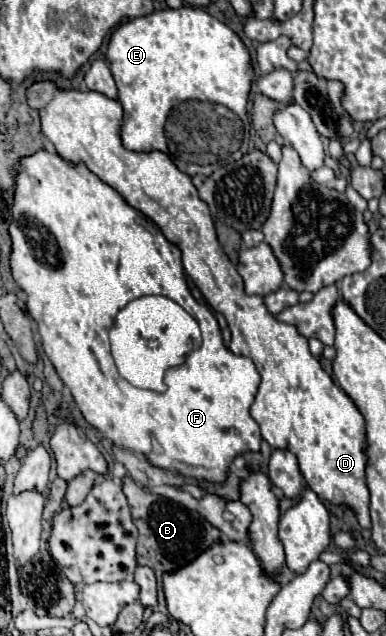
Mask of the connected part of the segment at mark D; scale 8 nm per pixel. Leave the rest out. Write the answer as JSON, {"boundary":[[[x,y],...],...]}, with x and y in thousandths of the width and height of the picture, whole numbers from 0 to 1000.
{"boundary":[[[88,126],[67,138],[67,160],[83,173],[98,176],[109,208],[119,217],[140,226],[145,239],[176,252],[176,255],[218,255],[238,274],[249,274],[264,286],[290,292],[342,327],[363,330],[373,340],[383,340],[435,377],[461,377],[461,390],[472,396],[472,418],[482,431],[497,437],[508,453],[523,459],[534,475],[544,478],[549,487],[580,494],[591,516],[601,522],[601,535],[591,550],[637,560],[658,569],[679,601],[668,607],[663,626],[648,638],[653,657],[668,664],[679,689],[705,701],[725,708],[751,708],[772,726],[777,726],[777,742],[793,755],[793,764],[808,767],[824,783],[855,789],[855,792],[891,792],[902,796],[922,814],[927,824],[948,833],[959,833],[959,774],[948,764],[948,730],[953,730],[953,714],[948,714],[948,670],[933,645],[922,642],[917,629],[876,607],[865,597],[839,585],[829,569],[803,557],[798,547],[798,531],[788,531],[772,516],[756,509],[720,506],[689,484],[684,472],[674,465],[648,465],[632,459],[627,437],[611,428],[606,415],[591,409],[591,403],[575,396],[560,365],[554,365],[554,349],[544,343],[539,324],[518,314],[497,283],[487,274],[466,270],[456,258],[425,242],[399,236],[389,245],[373,239],[342,239],[326,236],[311,223],[311,198],[316,198],[316,164],[306,157],[290,157],[259,145],[207,145],[207,142],[171,142],[145,135],[140,126]]]}

